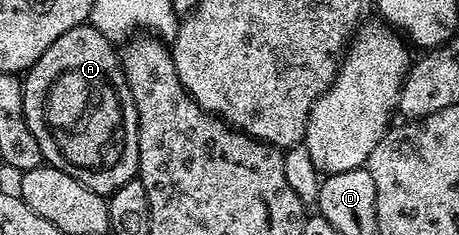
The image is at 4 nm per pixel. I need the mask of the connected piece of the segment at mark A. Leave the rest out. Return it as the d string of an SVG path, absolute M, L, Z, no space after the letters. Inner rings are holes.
M85 22L74 26L74 30L66 30L66 34L62 34L62 38L57 38L51 46L46 50L46 54L42 54L42 58L38 58L38 62L34 62L23 77L24 86L24 117L26 118L26 126L30 126L30 134L34 134L34 138L38 138L38 150L42 150L42 158L44 164L49 168L57 168L66 174L70 174L70 178L78 178L78 182L82 182L82 186L86 186L90 190L94 190L102 197L109 197L114 190L118 190L118 186L126 186L126 182L137 179L140 171L140 151L138 150L138 110L134 102L134 94L130 94L130 86L124 77L124 69L120 67L120 58L113 41L106 39L103 34L92 27L91 23Z

